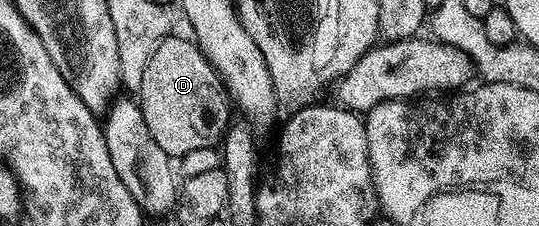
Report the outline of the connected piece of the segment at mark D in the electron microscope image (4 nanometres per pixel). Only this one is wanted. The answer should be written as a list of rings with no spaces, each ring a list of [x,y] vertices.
[[[175,33],[162,39],[150,55],[142,73],[137,102],[154,141],[173,159],[180,159],[194,149],[215,147],[223,139],[231,121],[229,99],[215,67],[192,38],[177,37]]]

